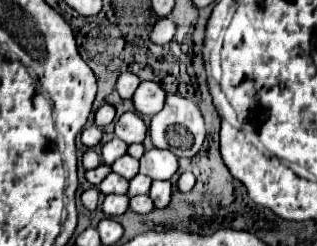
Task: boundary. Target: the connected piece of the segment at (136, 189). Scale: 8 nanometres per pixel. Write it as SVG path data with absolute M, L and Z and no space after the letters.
M137 175L129 181L129 191L127 191L127 197L135 197L135 195L141 195L141 193L149 193L149 187L151 187L151 177L147 175Z

